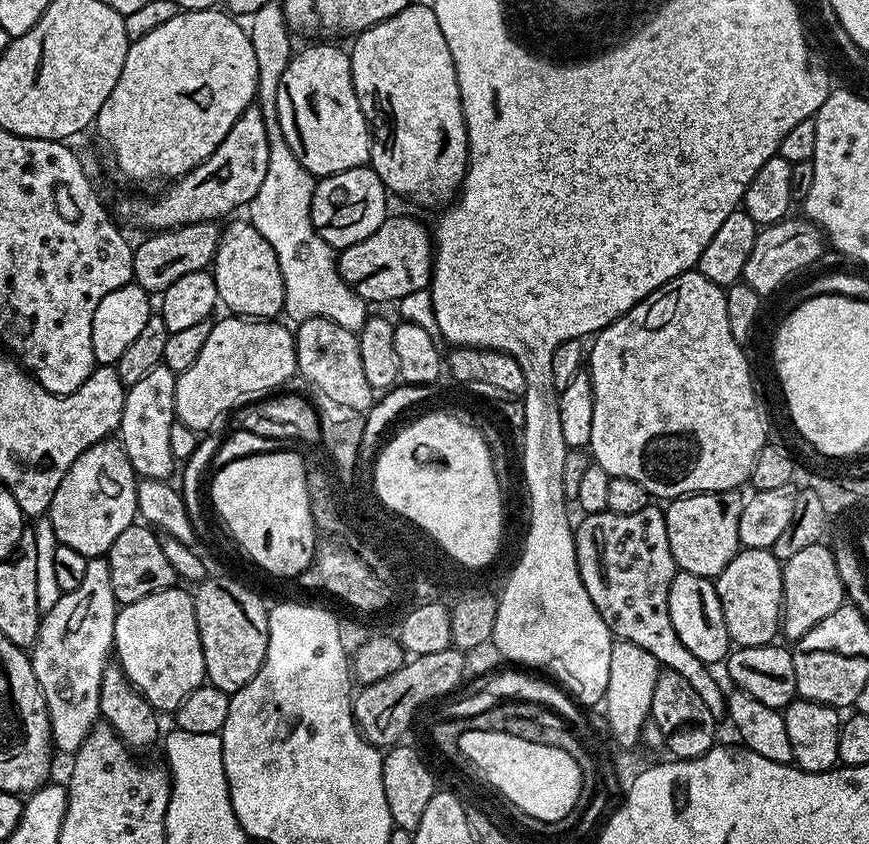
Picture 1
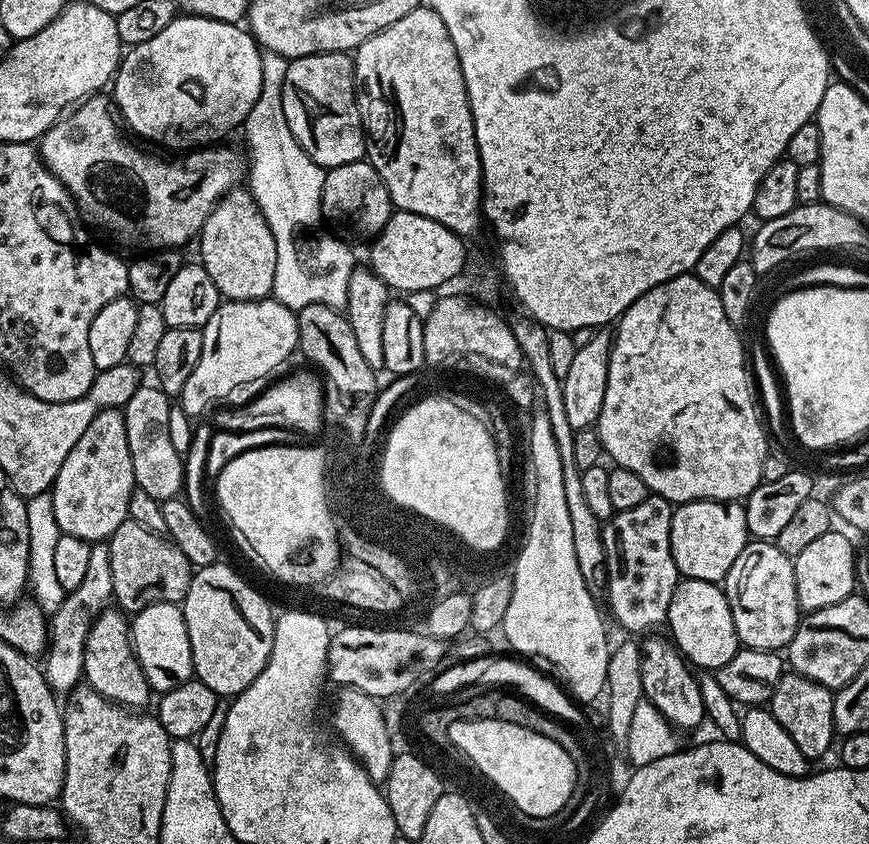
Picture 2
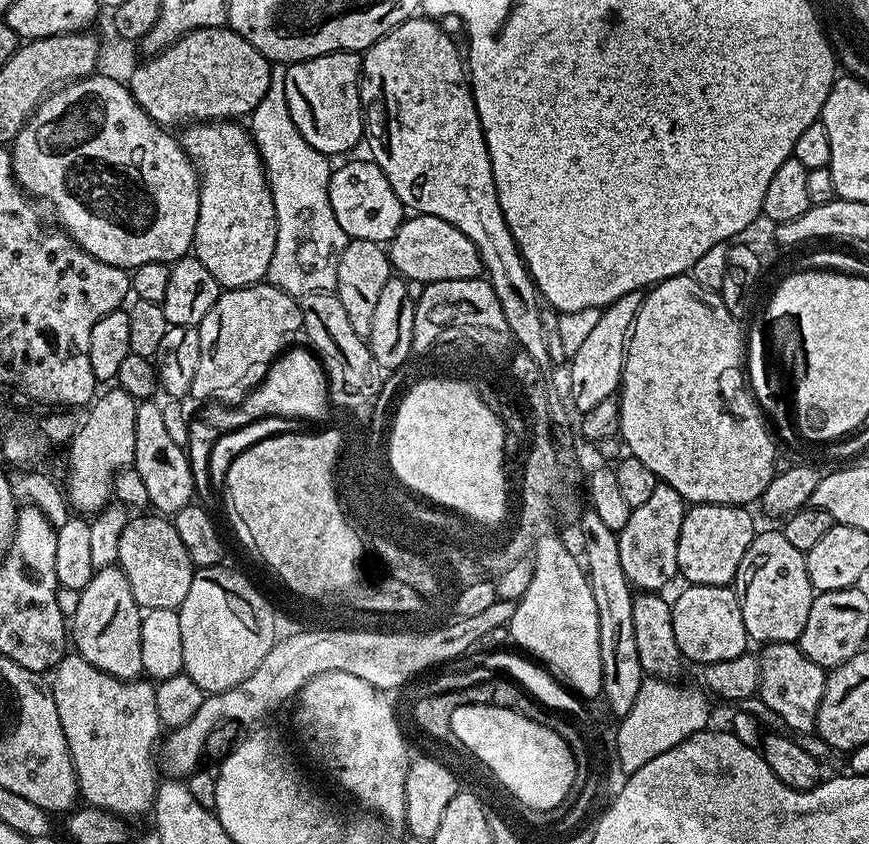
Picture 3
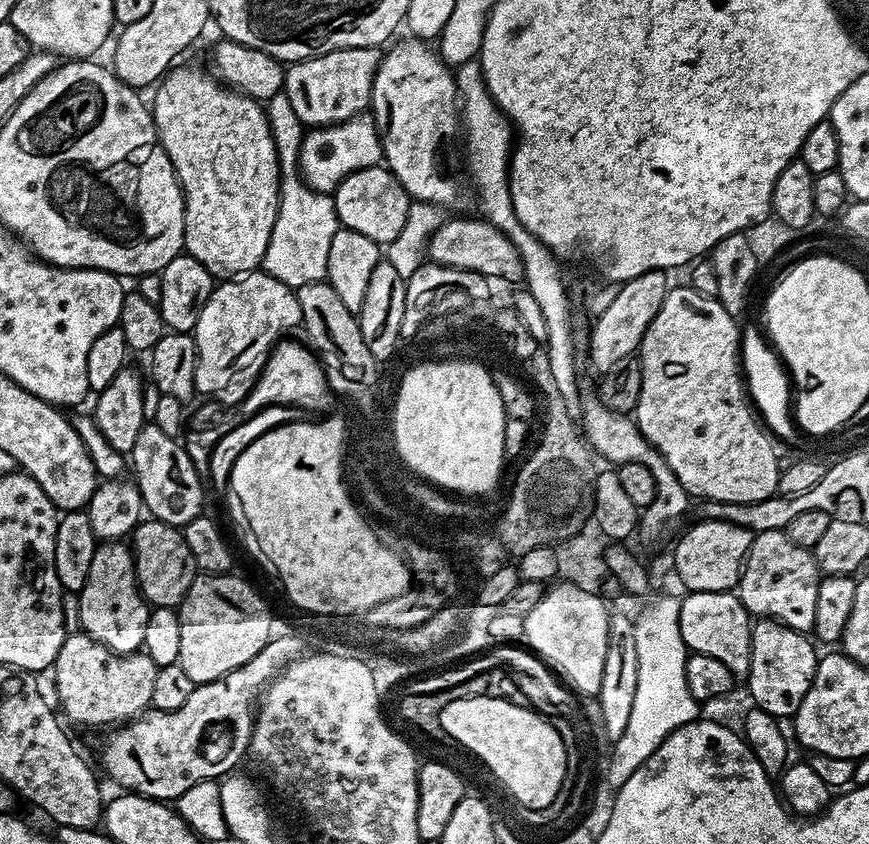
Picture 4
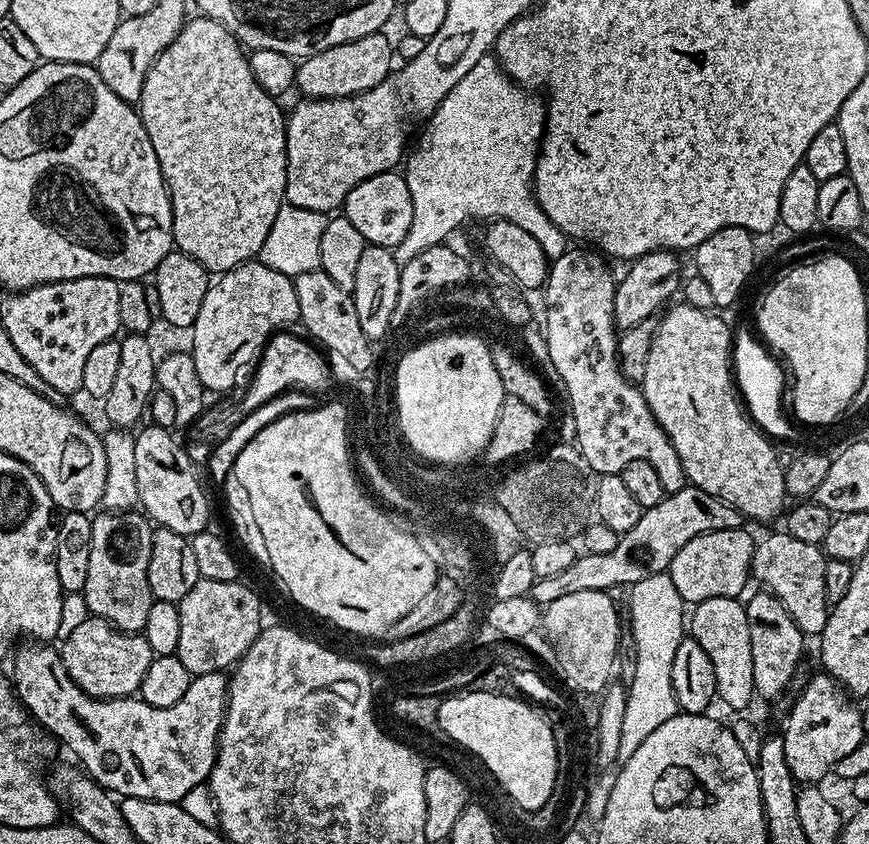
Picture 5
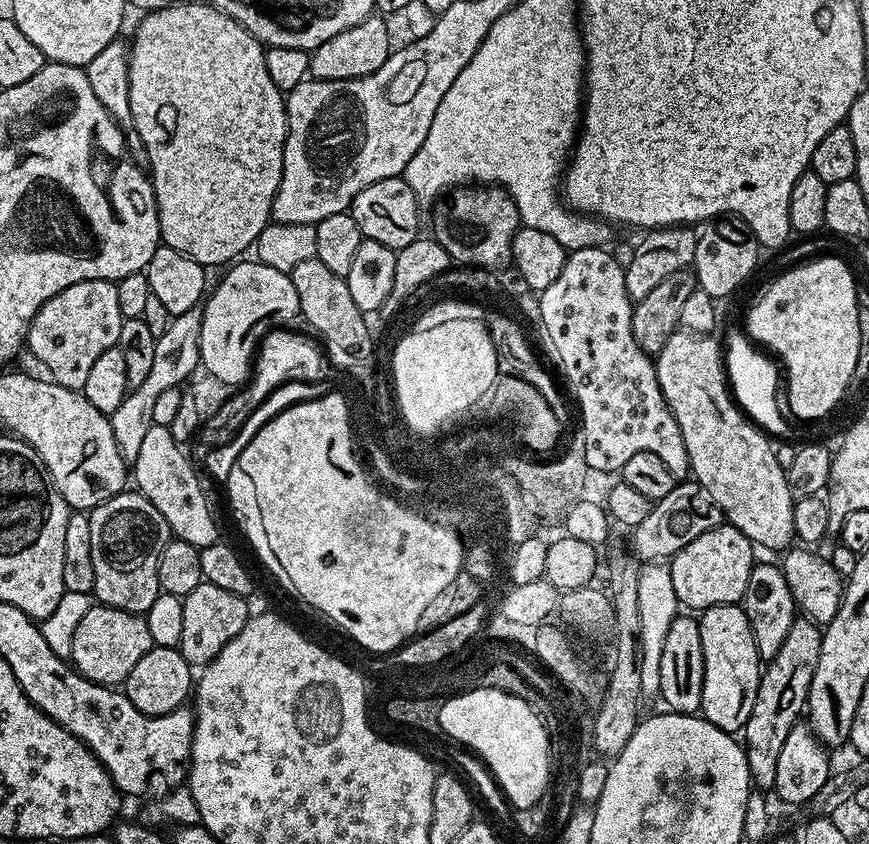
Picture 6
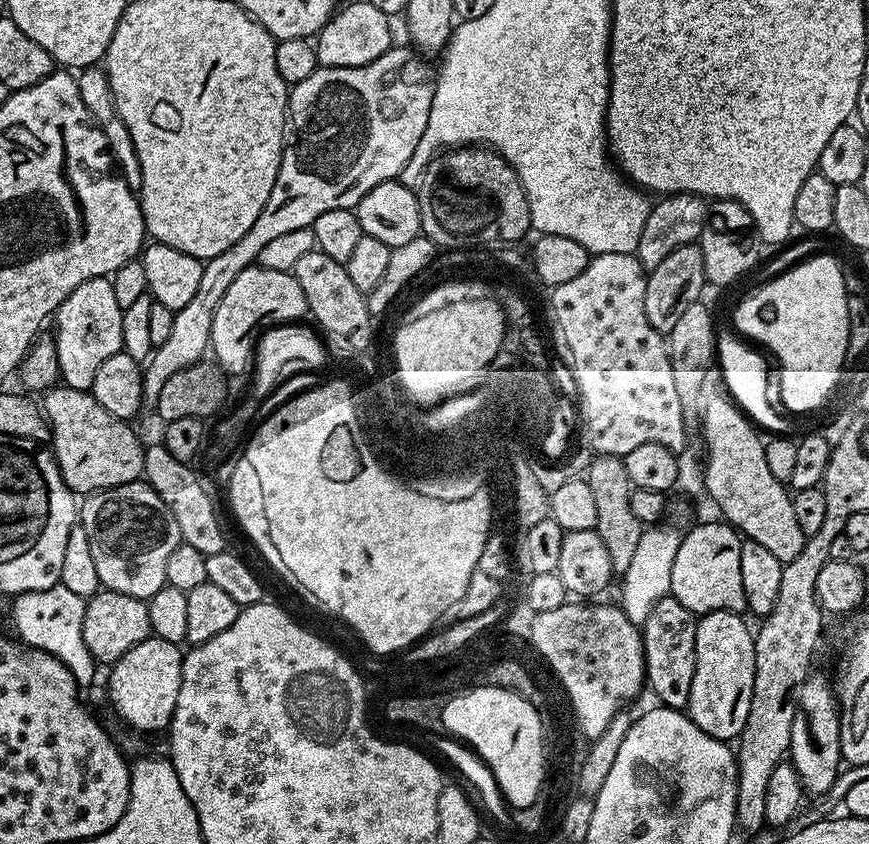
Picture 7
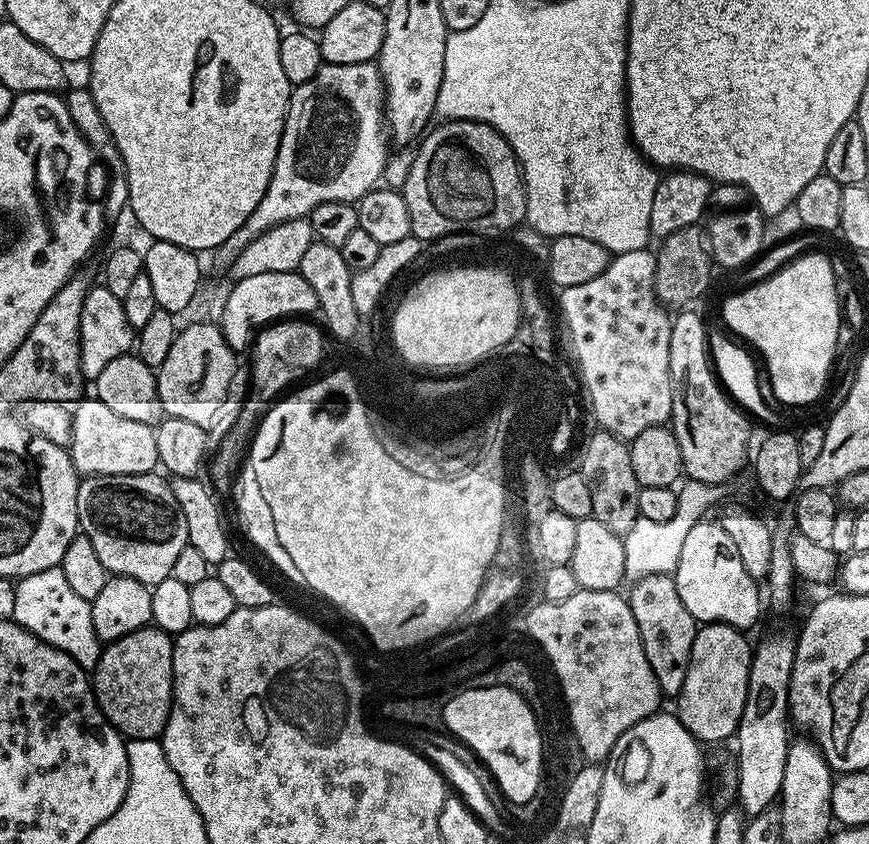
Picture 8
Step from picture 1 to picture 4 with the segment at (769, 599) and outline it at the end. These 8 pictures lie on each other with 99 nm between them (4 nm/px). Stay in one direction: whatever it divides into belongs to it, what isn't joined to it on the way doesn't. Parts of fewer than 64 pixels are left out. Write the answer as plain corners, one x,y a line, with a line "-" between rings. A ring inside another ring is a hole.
766,530
755,533
744,569
740,572
738,595
744,608
756,618
777,620
795,632
812,632
814,610
818,606
818,586
822,573
815,555
802,546
790,542
787,531

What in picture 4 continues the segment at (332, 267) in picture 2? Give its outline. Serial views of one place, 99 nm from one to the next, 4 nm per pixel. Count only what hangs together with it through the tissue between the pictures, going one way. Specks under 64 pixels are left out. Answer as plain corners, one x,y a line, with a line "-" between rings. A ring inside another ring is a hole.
283,94
270,98
266,101
266,111
270,134
280,159
280,205
262,268
278,278
278,282
295,290
327,277
326,258
330,255
330,241
334,239
336,229
341,227
341,222
336,217
335,199
327,192
316,192
310,188
298,171
306,126
298,114
294,114
290,98

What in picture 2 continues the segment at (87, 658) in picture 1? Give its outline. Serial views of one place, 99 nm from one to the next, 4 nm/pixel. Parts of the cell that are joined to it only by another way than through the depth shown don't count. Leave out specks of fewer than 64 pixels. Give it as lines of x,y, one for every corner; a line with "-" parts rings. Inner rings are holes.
96,542
90,550
90,563
82,577
82,586
67,593
57,612
50,616
50,639
42,660
42,671
53,692
68,694
81,683
84,674
84,643
90,634
92,624
100,617
100,613
109,607
111,600
112,579
108,545

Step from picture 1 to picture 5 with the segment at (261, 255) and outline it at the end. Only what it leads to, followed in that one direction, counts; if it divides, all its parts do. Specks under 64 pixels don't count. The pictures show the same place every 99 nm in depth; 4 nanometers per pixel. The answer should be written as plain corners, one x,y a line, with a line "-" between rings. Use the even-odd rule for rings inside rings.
200,14
197,20
189,19
184,29
158,54
158,58
150,66
146,74
146,82
142,86
142,94
138,101
140,121
146,126
146,134
150,134
150,146
154,146
154,154
158,154
158,166
162,170
162,178
168,187
170,202
172,203
172,242
179,251
185,252
190,258
194,258
207,268
209,273
223,274
231,268
237,268
239,264
246,264
249,260
259,257
262,250
262,242
266,242
266,234
270,234
270,226
274,226
274,218
278,218
278,210
285,203
284,191
286,190
286,112
280,109
277,97
266,94
262,86
254,78
254,70
250,66
248,56
239,40
226,26
222,26
217,20
209,20
207,16

